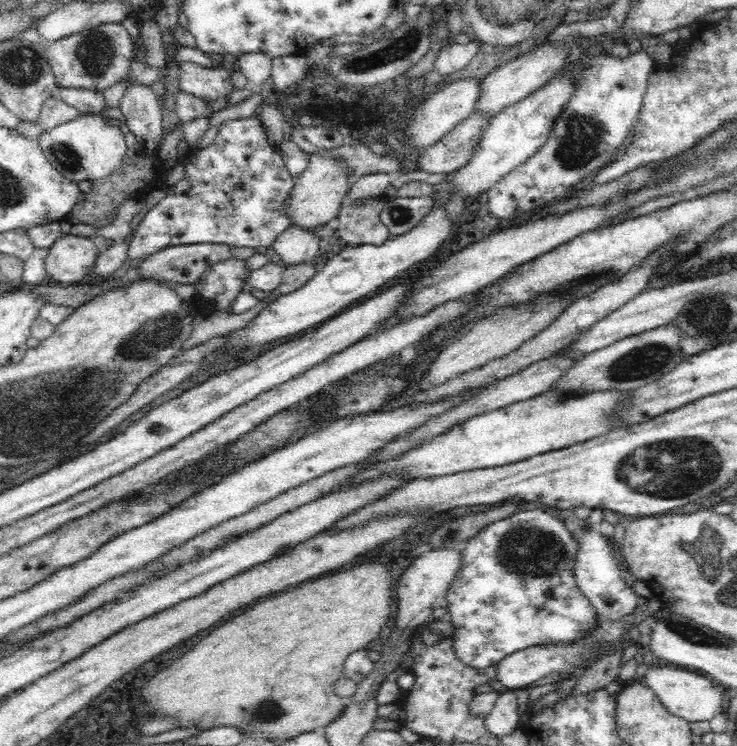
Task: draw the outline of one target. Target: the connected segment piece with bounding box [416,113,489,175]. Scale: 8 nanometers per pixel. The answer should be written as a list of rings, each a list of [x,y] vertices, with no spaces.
[[[471,113],[438,142],[422,150],[416,170],[445,175],[456,172],[472,156],[474,144],[480,140],[482,130],[488,123],[489,120],[482,115]]]

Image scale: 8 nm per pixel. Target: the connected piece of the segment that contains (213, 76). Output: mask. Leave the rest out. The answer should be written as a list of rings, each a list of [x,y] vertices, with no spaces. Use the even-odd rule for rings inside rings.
[[[194,63],[182,64],[179,86],[180,90],[206,102],[226,97],[235,90],[228,72]]]

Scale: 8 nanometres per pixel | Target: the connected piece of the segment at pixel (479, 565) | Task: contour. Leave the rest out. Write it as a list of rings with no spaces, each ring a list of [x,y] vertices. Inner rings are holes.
[[[520,508],[520,510],[514,512],[512,516],[506,516],[502,520],[496,520],[492,524],[488,524],[486,528],[482,528],[478,534],[475,534],[465,543],[462,553],[462,564],[454,577],[454,582],[448,589],[446,600],[449,616],[451,617],[452,624],[457,628],[457,631],[453,634],[453,647],[455,648],[456,656],[463,664],[474,666],[474,668],[485,669],[487,666],[497,664],[502,661],[505,656],[512,654],[522,648],[528,648],[528,646],[534,646],[534,644],[554,644],[559,642],[560,644],[570,644],[574,640],[580,640],[582,636],[588,634],[588,630],[592,626],[596,626],[596,610],[590,604],[590,601],[582,594],[582,591],[577,587],[574,580],[574,560],[576,560],[576,550],[578,550],[578,544],[570,537],[570,531],[564,528],[564,522],[554,518],[554,515],[548,514],[546,510],[526,510]]]

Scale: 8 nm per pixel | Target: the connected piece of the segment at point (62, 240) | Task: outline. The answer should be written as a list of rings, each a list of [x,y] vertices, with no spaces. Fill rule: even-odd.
[[[58,236],[46,256],[45,268],[49,280],[72,285],[88,278],[99,251],[90,236]]]

